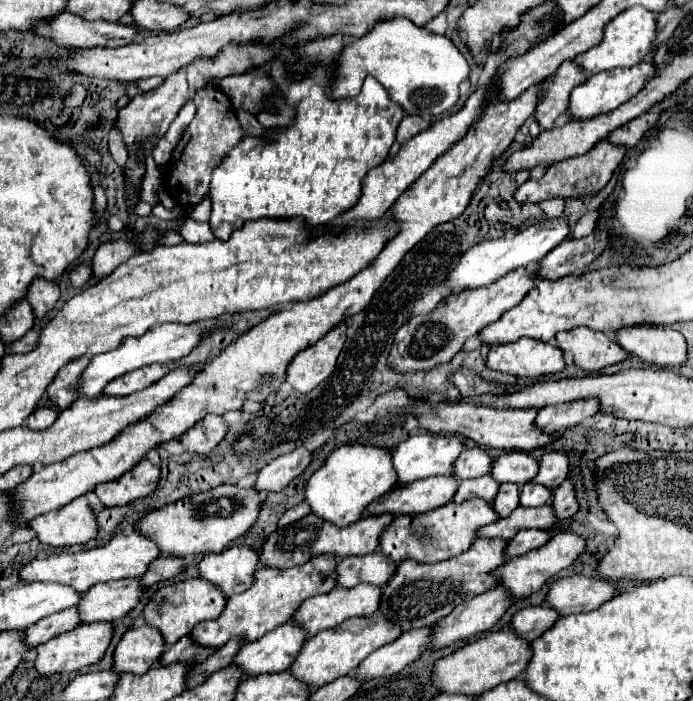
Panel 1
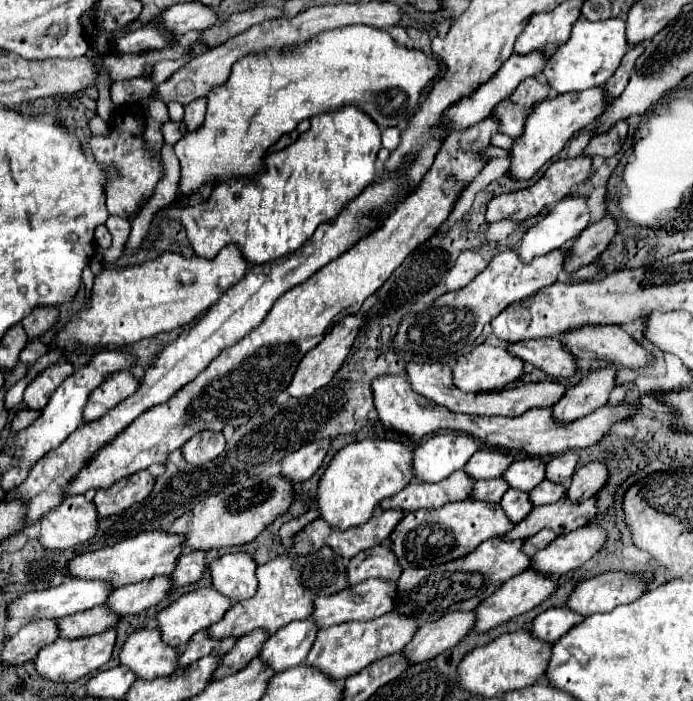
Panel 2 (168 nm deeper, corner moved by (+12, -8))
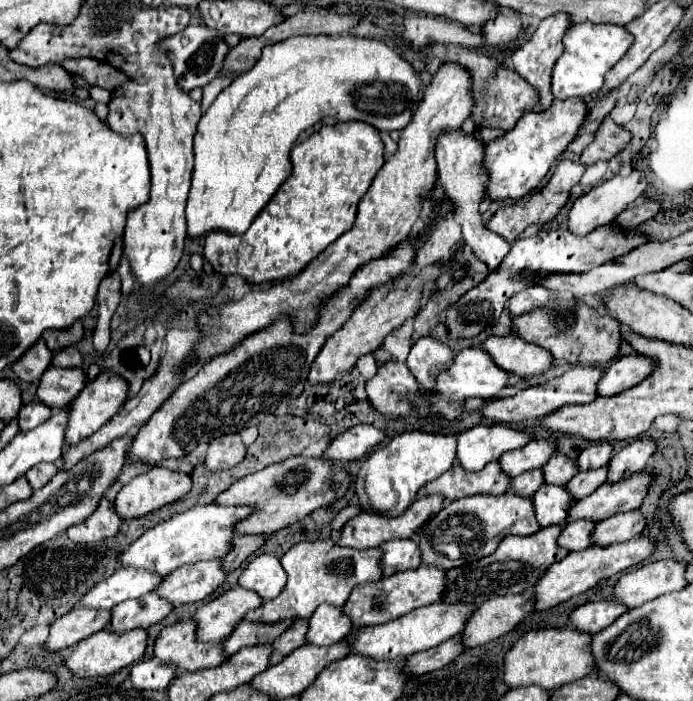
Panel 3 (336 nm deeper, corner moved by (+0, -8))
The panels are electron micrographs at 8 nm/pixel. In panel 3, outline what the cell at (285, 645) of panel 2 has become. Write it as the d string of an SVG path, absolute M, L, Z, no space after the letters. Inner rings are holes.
M324 603L310 617L306 645L334 645L348 635L350 627L352 621L348 621L348 615L344 615L342 607Z

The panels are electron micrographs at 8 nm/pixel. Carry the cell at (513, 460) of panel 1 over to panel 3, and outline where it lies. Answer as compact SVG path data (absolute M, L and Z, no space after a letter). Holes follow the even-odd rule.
M552 455L548 463L542 467L542 471L544 471L544 483L564 485L568 483L568 479L572 479L578 473L578 467L574 459L566 455Z

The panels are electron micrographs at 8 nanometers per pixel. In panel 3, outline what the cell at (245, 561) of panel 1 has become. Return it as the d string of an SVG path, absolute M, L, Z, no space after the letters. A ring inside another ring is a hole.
M262 553L254 557L244 569L238 579L238 585L258 593L264 601L274 599L286 583L284 569L280 567L280 561L274 555Z

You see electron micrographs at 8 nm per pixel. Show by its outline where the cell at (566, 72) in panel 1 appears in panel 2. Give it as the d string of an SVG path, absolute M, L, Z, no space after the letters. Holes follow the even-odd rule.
M530 77L524 79L516 91L500 101L500 105L496 105L496 111L492 111L492 117L496 121L500 121L500 133L506 133L512 139L518 139L522 129L524 129L524 121L526 115L530 113L530 109L548 97L548 85L540 83L538 79Z

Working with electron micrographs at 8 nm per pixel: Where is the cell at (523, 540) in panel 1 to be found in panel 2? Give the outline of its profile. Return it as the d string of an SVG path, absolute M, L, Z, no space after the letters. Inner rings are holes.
M544 529L544 531L536 533L534 537L530 537L526 543L534 545L534 547L538 547L538 549L544 549L544 547L548 547L548 545L552 543L552 539L556 539L556 537L558 537L558 535L556 535L554 531L548 531L548 529Z

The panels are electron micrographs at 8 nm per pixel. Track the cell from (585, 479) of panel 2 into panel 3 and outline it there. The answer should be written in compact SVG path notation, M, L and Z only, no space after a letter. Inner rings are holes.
M634 439L622 451L618 451L608 463L608 483L618 483L628 479L628 475L638 473L646 467L646 461L654 453L656 445L650 439Z

